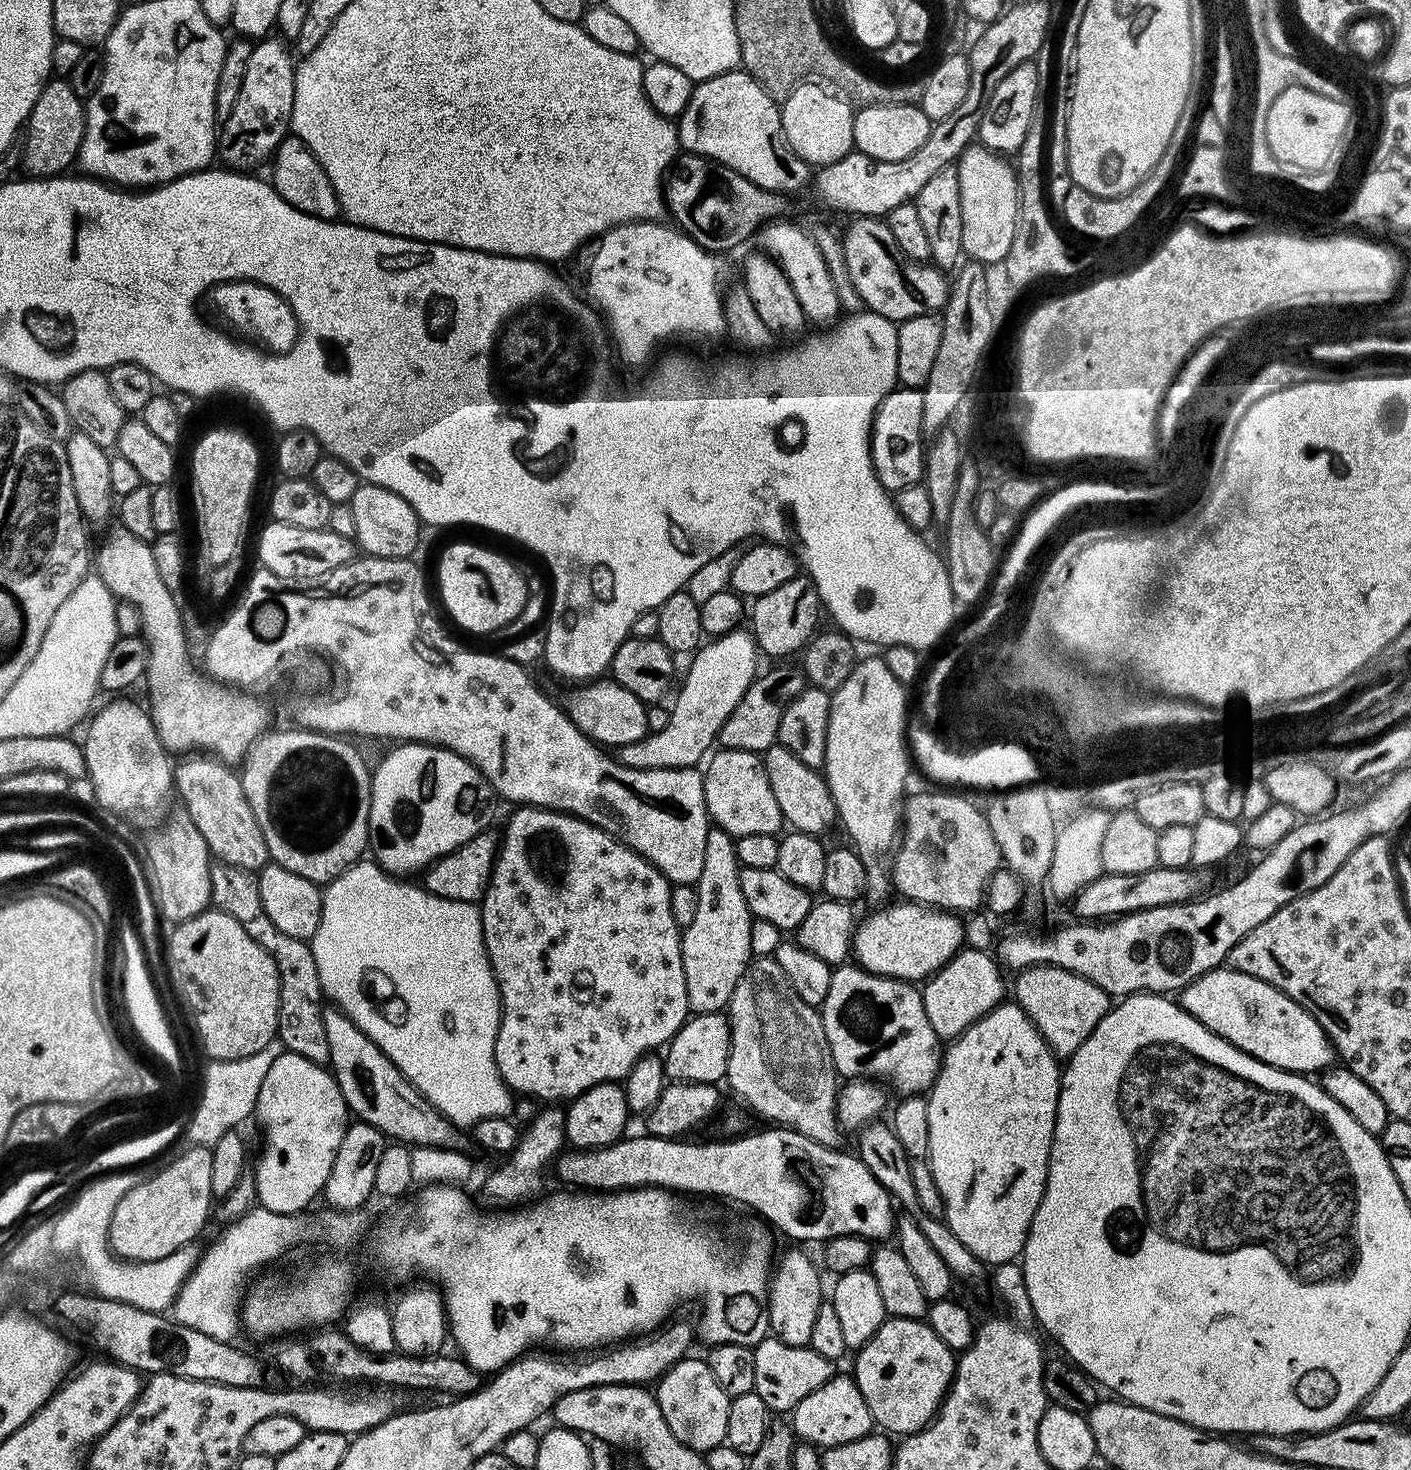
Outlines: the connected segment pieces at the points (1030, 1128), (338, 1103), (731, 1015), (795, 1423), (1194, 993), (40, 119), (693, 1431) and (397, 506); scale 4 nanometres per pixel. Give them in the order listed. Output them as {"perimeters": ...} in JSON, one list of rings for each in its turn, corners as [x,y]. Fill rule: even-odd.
{"perimeters":[[[[1015,1002],[999,1004],[992,1012],[988,1012],[978,1022],[971,1024],[968,1029],[951,1041],[943,1049],[940,1061],[940,1073],[932,1083],[927,1093],[928,1109],[930,1110],[930,1146],[928,1147],[928,1165],[934,1174],[934,1182],[944,1199],[944,1220],[958,1234],[958,1238],[970,1251],[984,1261],[985,1265],[995,1266],[1015,1261],[1023,1253],[1024,1243],[1032,1225],[1034,1214],[1044,1197],[1044,1187],[1048,1181],[1048,1163],[1056,1125],[1056,1111],[1060,1097],[1061,1065],[1058,1058],[1048,1049],[1048,1043],[1042,1034],[1030,1022],[1028,1015]]],[[[286,1051],[266,1073],[258,1091],[255,1115],[260,1115],[264,1123],[264,1149],[260,1152],[260,1161],[256,1164],[256,1198],[259,1207],[274,1210],[274,1214],[294,1216],[305,1211],[304,1207],[312,1199],[323,1193],[335,1155],[342,1144],[342,1138],[350,1125],[348,1103],[342,1098],[342,1090],[325,1065],[310,1062],[302,1054]]],[[[757,956],[749,963],[738,986],[734,986],[726,1015],[732,1025],[726,1084],[741,1100],[739,1103],[745,1109],[753,1108],[762,1119],[768,1120],[764,1122],[793,1128],[795,1132],[806,1134],[806,1138],[825,1144],[827,1148],[840,1148],[842,1129],[836,1120],[838,1073],[830,1054],[830,1042],[826,1042],[823,1018],[817,1009],[798,998],[794,986],[790,986],[790,978],[786,978],[782,966],[778,966],[773,957]]],[[[848,1374],[833,1375],[832,1380],[826,1382],[826,1386],[818,1386],[814,1394],[802,1398],[802,1402],[798,1402],[798,1406],[790,1413],[790,1425],[803,1443],[819,1446],[821,1449],[854,1442],[869,1435],[874,1428],[866,1398],[862,1398],[862,1390],[858,1390],[855,1380]]],[[[1231,966],[1215,968],[1181,988],[1178,1003],[1195,1020],[1202,1022],[1206,1030],[1283,1072],[1320,1074],[1337,1063],[1338,1056],[1332,1042],[1312,1013],[1274,986],[1250,974],[1235,972]]],[[[52,78],[44,85],[38,102],[30,110],[22,132],[22,168],[32,178],[47,178],[67,173],[77,163],[84,141],[84,110],[86,104],[74,94],[67,79]]],[[[692,1359],[680,1360],[665,1372],[655,1385],[654,1391],[658,1406],[662,1406],[662,1414],[670,1425],[670,1434],[674,1434],[678,1442],[690,1446],[695,1452],[707,1454],[714,1446],[726,1441],[726,1418],[730,1397],[726,1390],[722,1390],[722,1386],[718,1386],[714,1374],[710,1374],[707,1359]]],[[[361,482],[350,503],[354,512],[356,536],[354,540],[363,555],[399,560],[406,560],[417,555],[415,552],[420,544],[422,521],[420,515],[414,510],[414,506],[406,502],[406,498],[394,494],[394,490],[386,486]]]]}

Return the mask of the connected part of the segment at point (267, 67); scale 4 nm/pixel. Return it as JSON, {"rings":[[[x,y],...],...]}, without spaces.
{"rings":[[[264,38],[253,43],[238,102],[234,102],[230,118],[222,121],[218,132],[218,160],[224,163],[221,165],[225,169],[233,172],[248,174],[259,164],[267,165],[292,126],[296,81],[296,64],[292,60],[294,52],[283,39],[272,39]]]}

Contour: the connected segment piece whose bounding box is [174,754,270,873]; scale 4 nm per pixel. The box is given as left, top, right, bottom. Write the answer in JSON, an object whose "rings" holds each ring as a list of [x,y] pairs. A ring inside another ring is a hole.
{"rings":[[[188,754],[174,768],[174,788],[180,792],[179,803],[194,818],[198,834],[206,838],[209,853],[219,863],[238,866],[247,872],[259,873],[270,863],[266,838],[250,802],[246,802],[246,790],[242,790],[239,775],[223,760],[211,754]]]}

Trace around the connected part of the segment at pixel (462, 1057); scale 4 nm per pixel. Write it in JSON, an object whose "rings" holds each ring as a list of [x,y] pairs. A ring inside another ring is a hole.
{"rings":[[[368,858],[350,865],[337,880],[333,880],[323,889],[322,895],[324,898],[322,918],[316,935],[312,937],[310,943],[314,962],[318,962],[318,978],[325,997],[335,1007],[342,1009],[354,1022],[354,1026],[358,1026],[358,1030],[362,1030],[366,1038],[374,1041],[384,1051],[386,1058],[390,1058],[390,1062],[398,1066],[398,1070],[407,1080],[457,1128],[468,1130],[480,1120],[495,1116],[507,1117],[514,1096],[504,1085],[504,1079],[500,1077],[494,1058],[494,1046],[500,1025],[500,991],[486,954],[479,907],[476,904],[447,900],[420,886],[411,888],[408,882],[385,872],[379,864]]]}

